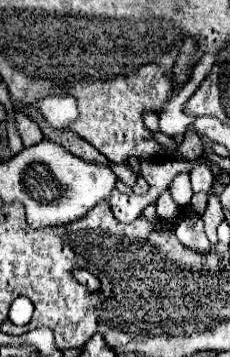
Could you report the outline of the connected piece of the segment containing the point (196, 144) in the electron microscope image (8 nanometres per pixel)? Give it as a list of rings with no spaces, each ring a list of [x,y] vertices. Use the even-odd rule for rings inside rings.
[[[188,137],[180,143],[180,155],[184,159],[198,159],[200,155],[204,153],[204,147],[202,147],[202,139],[200,137]]]

